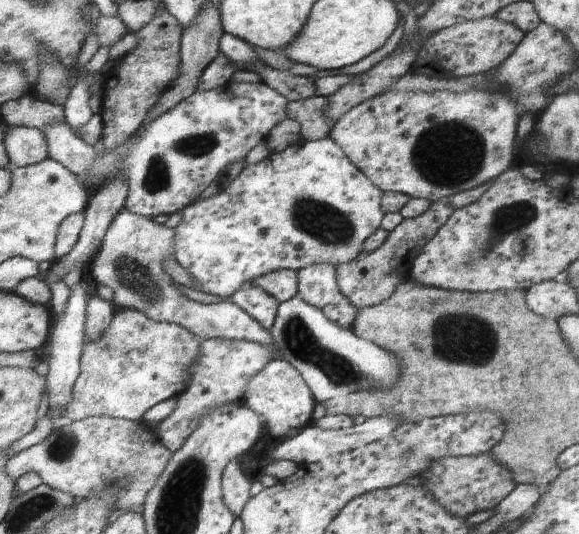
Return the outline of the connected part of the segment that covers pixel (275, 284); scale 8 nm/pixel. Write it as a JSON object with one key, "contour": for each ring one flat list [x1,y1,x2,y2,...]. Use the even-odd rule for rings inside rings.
{"contour":[[275,270,252,279,250,283,247,284,262,288,280,304,291,299,298,293,297,282,298,277,296,271]]}

